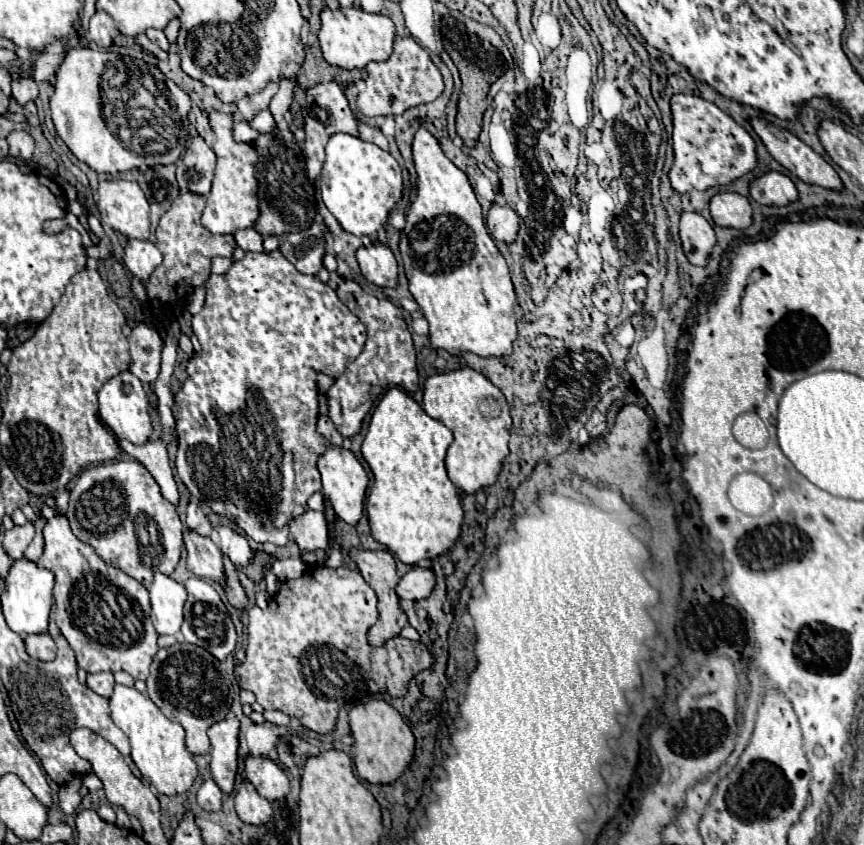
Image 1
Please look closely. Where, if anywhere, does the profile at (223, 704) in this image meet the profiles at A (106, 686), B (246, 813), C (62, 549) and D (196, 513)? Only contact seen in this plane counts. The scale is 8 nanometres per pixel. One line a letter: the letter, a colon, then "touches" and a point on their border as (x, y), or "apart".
A: apart
B: apart
C: touches (150, 664)
D: apart

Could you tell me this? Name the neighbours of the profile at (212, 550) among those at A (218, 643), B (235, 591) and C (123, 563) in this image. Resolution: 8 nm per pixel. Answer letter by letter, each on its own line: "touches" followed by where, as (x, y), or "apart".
A: touches (202, 577)
B: touches (225, 570)
C: touches (182, 538)

